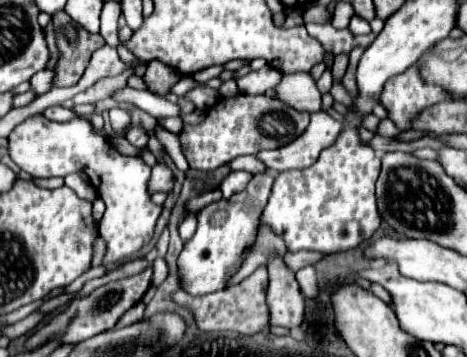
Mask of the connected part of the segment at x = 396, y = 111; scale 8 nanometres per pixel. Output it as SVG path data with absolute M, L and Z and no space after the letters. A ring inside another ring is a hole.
M411 67L385 85L379 101L389 111L389 119L393 119L401 131L407 131L413 115L433 103L445 101L447 97L449 95L441 93L441 89L423 83L423 79Z

